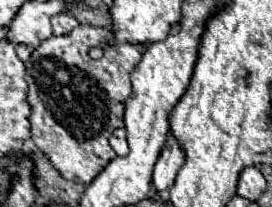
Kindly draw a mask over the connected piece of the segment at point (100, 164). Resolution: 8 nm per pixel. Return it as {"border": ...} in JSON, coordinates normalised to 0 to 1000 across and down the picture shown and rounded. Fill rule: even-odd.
{"border":[[[324,116],[287,126],[287,135],[265,145],[250,174],[191,174],[191,184],[162,193],[162,203],[118,251],[110,290],[96,300],[96,396],[103,396],[96,483],[103,483],[110,531],[118,531],[110,560],[103,560],[110,609],[118,609],[118,676],[132,686],[132,705],[147,715],[154,744],[162,744],[162,725],[191,725],[176,763],[184,763],[191,802],[199,802],[243,870],[265,870],[265,879],[287,879],[287,889],[331,889],[331,879],[360,850],[360,831],[368,831],[404,773],[426,763],[426,734],[419,734],[419,725],[404,715],[404,696],[397,696],[397,667],[412,657],[412,638],[419,638],[426,618],[449,618],[449,609],[456,609],[456,493],[463,493],[463,473],[471,473],[478,444],[485,444],[478,357],[485,357],[485,338],[500,329],[500,309],[515,300],[515,280],[522,280],[522,232],[515,232],[507,213],[426,213],[412,145],[375,135],[375,126],[324,126]],[[331,232],[375,232],[375,242],[382,242],[382,271],[360,280],[360,290],[331,280],[331,271],[324,271],[324,242],[331,242]]]}

